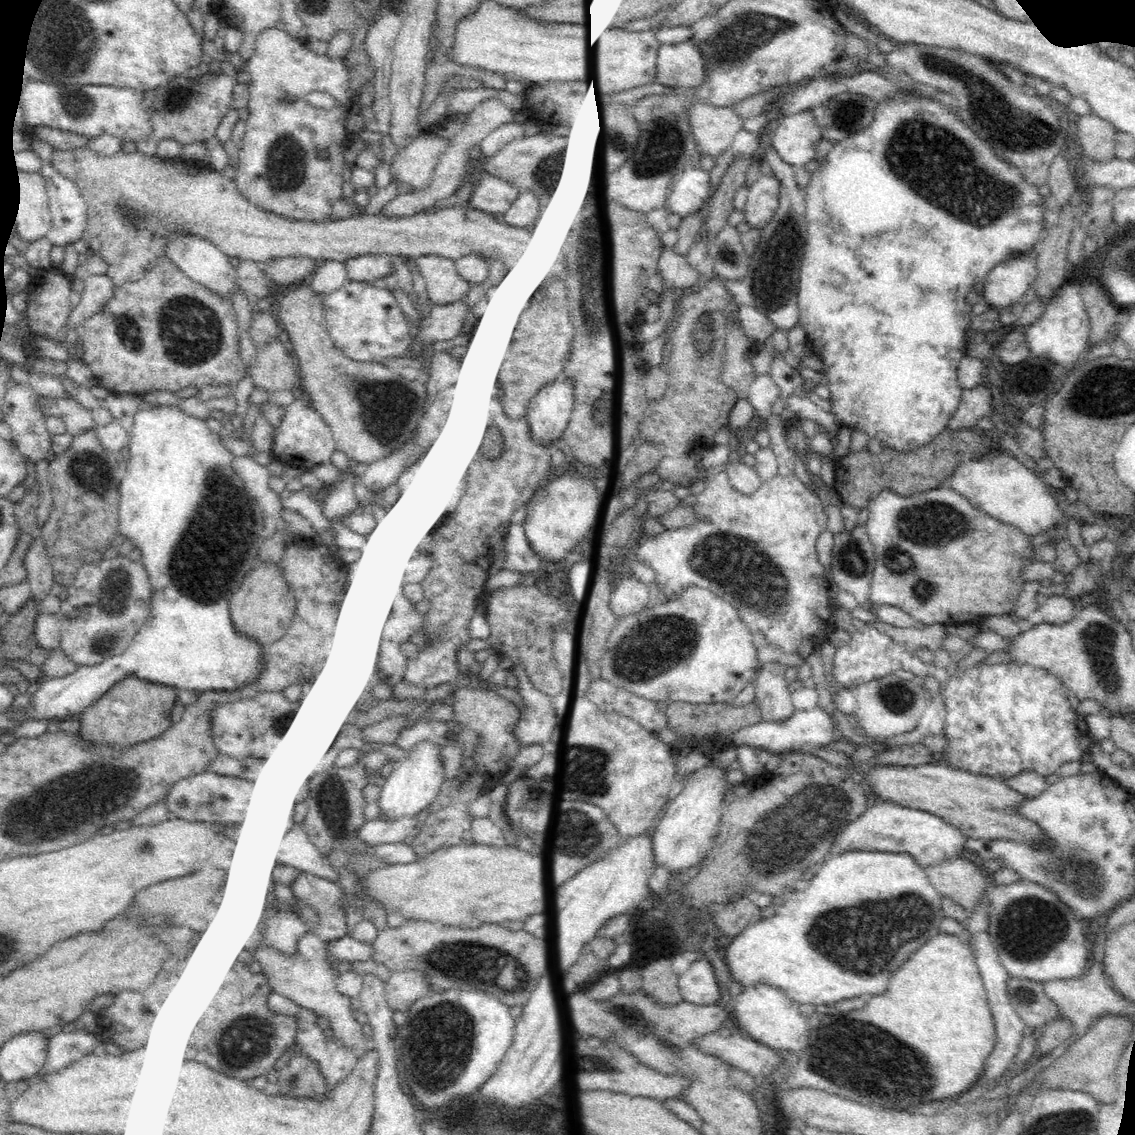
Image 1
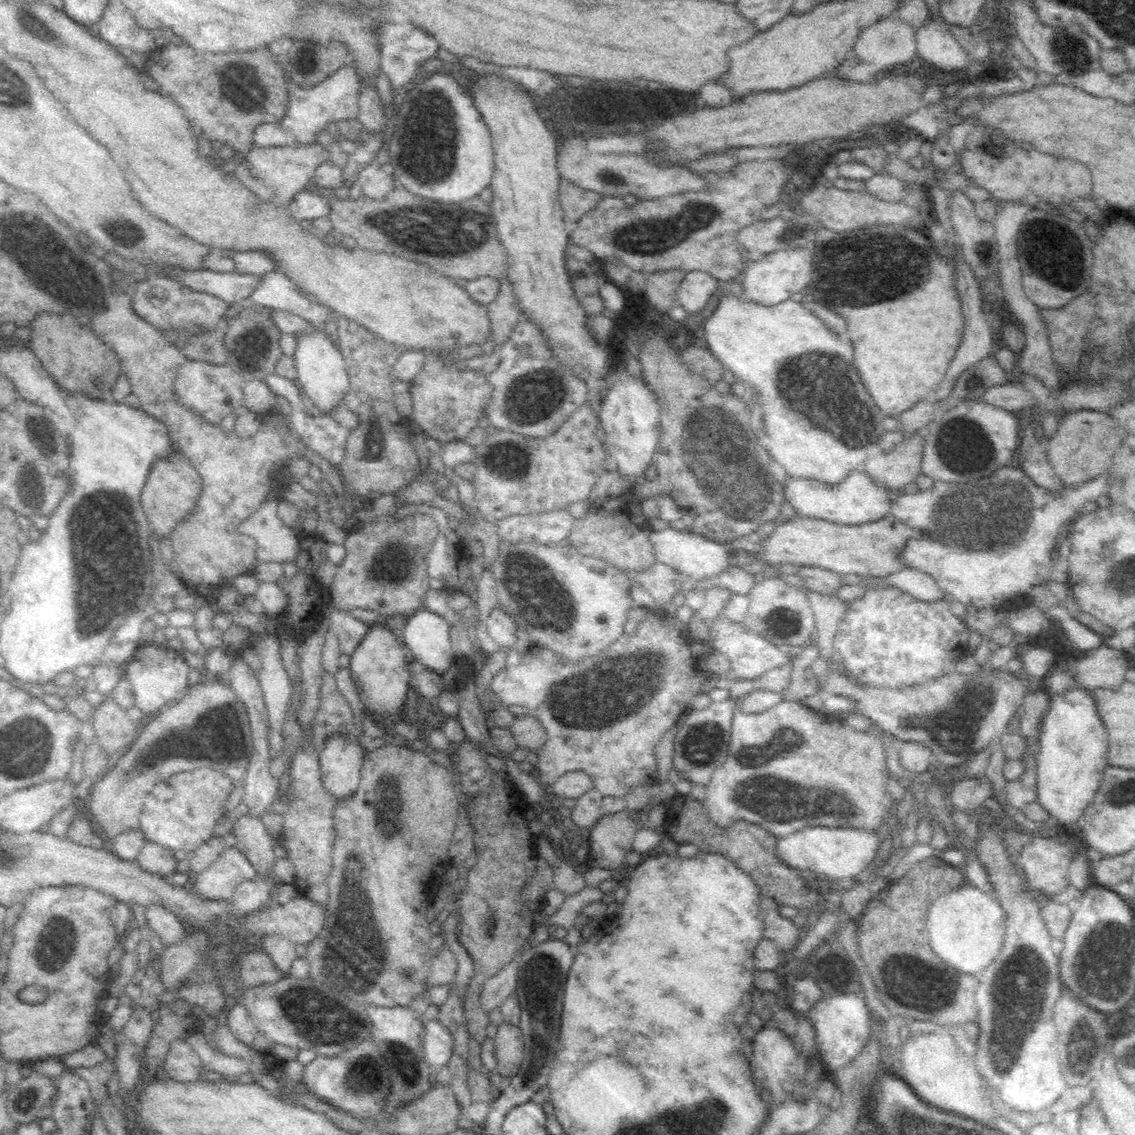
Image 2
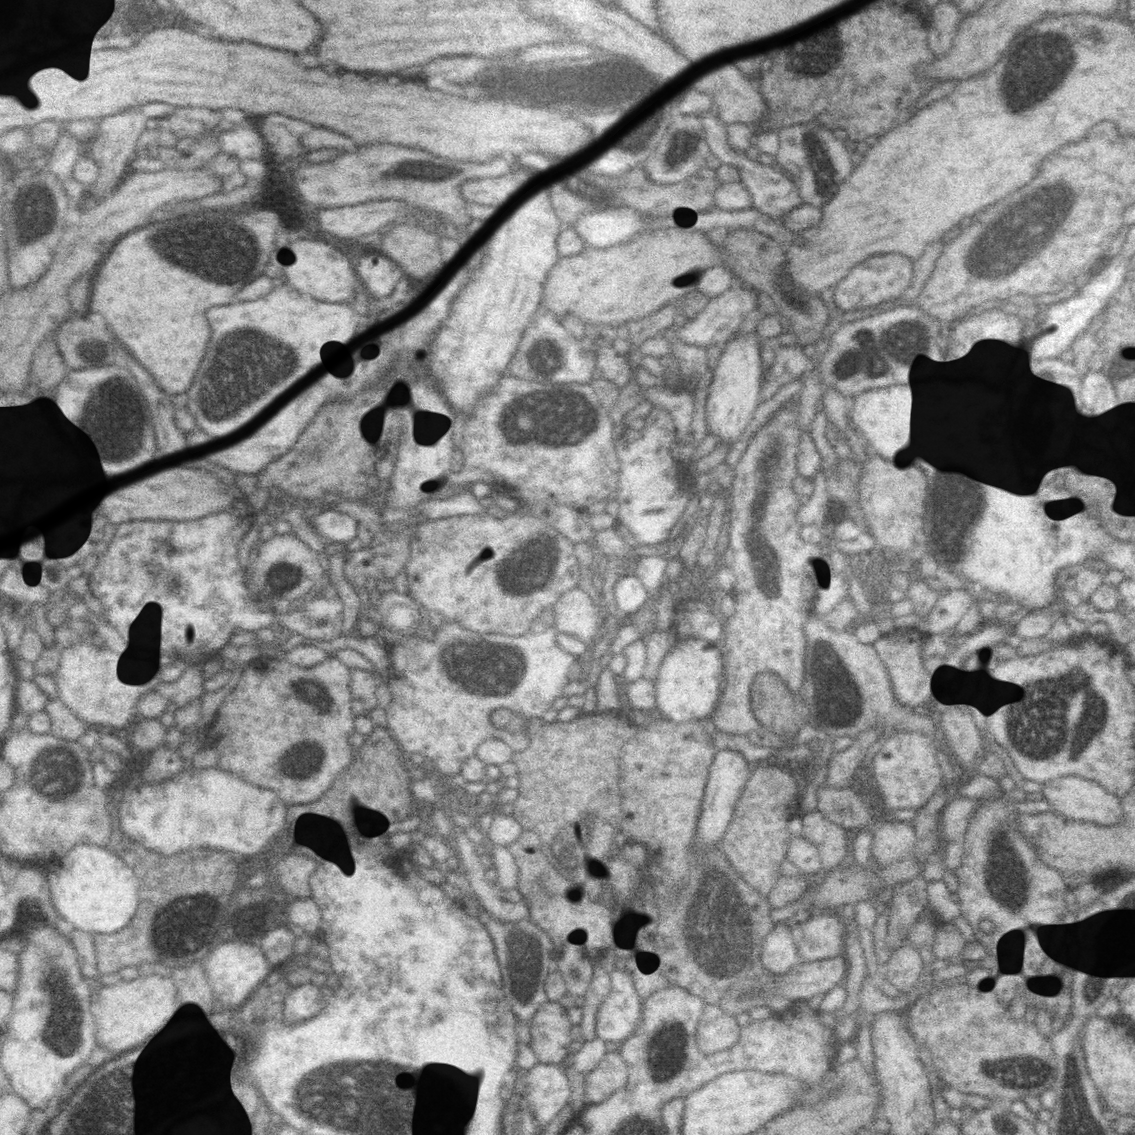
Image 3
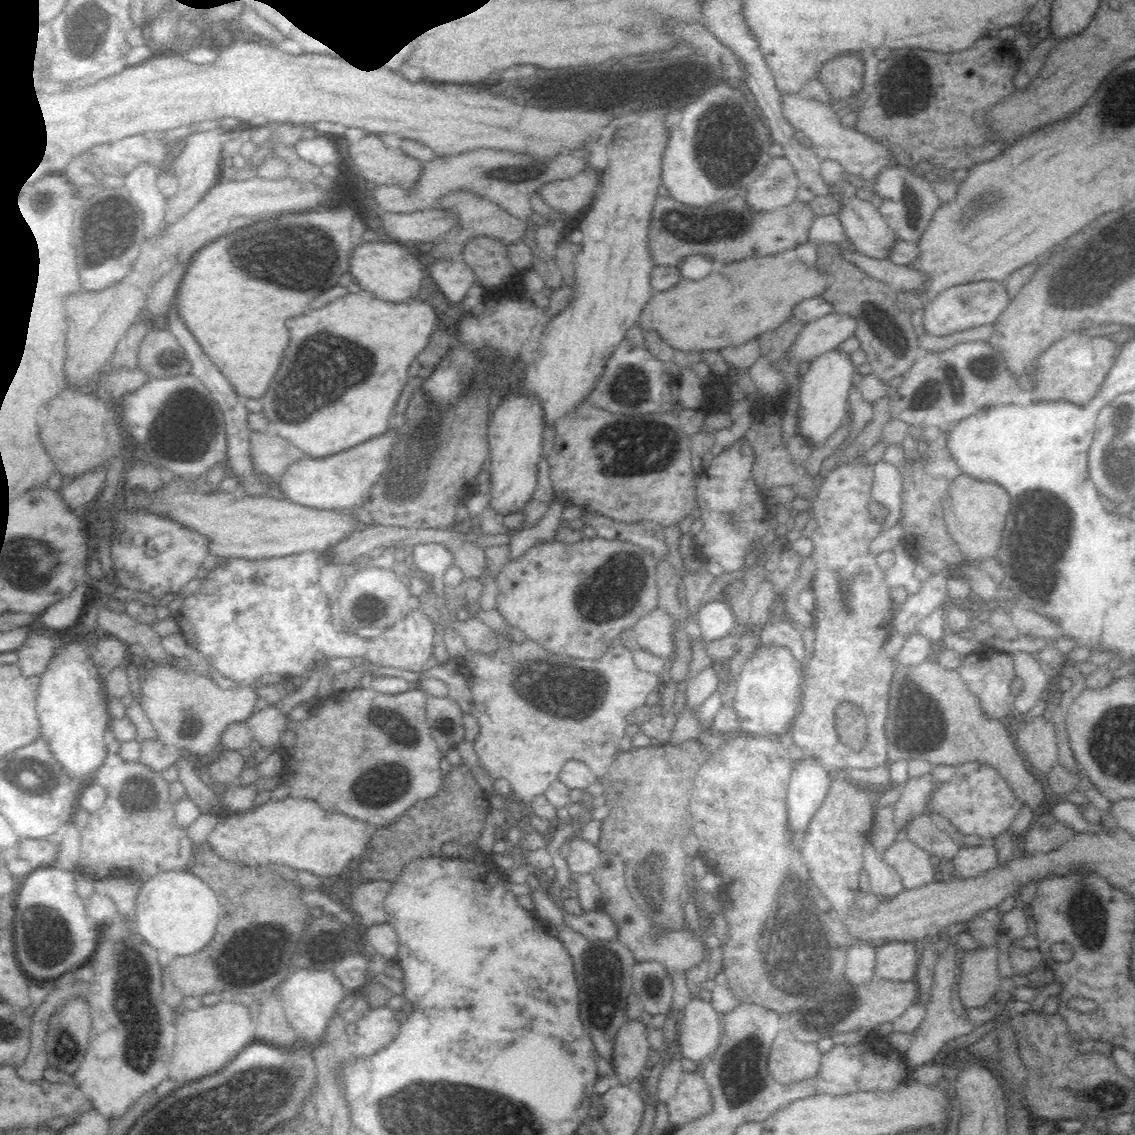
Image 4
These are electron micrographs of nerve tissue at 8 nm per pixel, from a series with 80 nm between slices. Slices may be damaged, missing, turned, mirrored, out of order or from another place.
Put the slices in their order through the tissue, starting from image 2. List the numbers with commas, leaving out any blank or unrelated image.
2, 1, 4, 3

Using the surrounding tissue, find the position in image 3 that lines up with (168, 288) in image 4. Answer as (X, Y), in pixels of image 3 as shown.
(93, 276)

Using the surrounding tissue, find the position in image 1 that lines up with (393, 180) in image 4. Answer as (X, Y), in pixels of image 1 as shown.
(731, 1095)

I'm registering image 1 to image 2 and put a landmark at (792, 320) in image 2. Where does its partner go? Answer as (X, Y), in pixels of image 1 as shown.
(806, 989)

